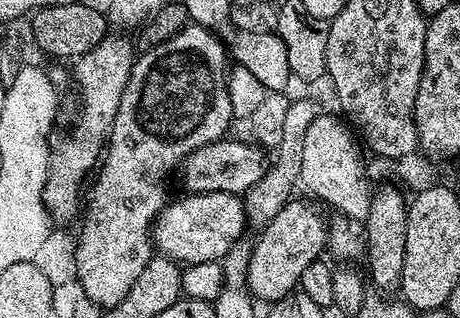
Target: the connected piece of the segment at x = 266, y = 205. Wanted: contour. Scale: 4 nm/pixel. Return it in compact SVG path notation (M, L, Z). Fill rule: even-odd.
M310 98L293 99L288 112L286 112L285 124L283 126L283 135L281 143L276 147L276 160L269 165L267 172L262 180L258 180L253 188L250 188L242 201L244 203L244 214L247 216L248 226L254 228L263 228L270 220L278 216L278 213L285 207L288 201L293 197L295 186L299 185L302 161L304 137L308 126L322 112L322 107Z

